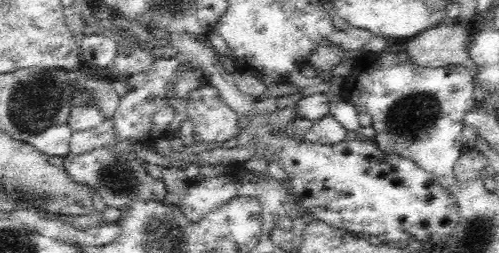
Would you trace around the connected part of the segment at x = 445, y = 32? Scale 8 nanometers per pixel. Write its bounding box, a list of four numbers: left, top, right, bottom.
[405,21,477,75]

